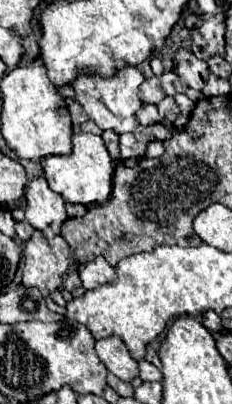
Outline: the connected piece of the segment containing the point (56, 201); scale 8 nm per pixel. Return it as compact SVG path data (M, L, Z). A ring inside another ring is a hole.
M44 178L30 180L26 186L26 220L40 230L48 240L60 234L64 220L68 218L64 198L48 188Z

